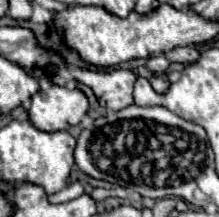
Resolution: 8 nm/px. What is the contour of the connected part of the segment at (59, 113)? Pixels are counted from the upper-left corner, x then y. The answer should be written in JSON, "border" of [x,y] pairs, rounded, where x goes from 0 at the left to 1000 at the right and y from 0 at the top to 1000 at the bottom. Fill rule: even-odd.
{"border":[[[237,396],[210,424],[164,424],[146,442],[128,535],[137,562],[201,608],[311,599],[365,571],[402,507],[402,461],[365,415],[320,415],[301,396]]]}

